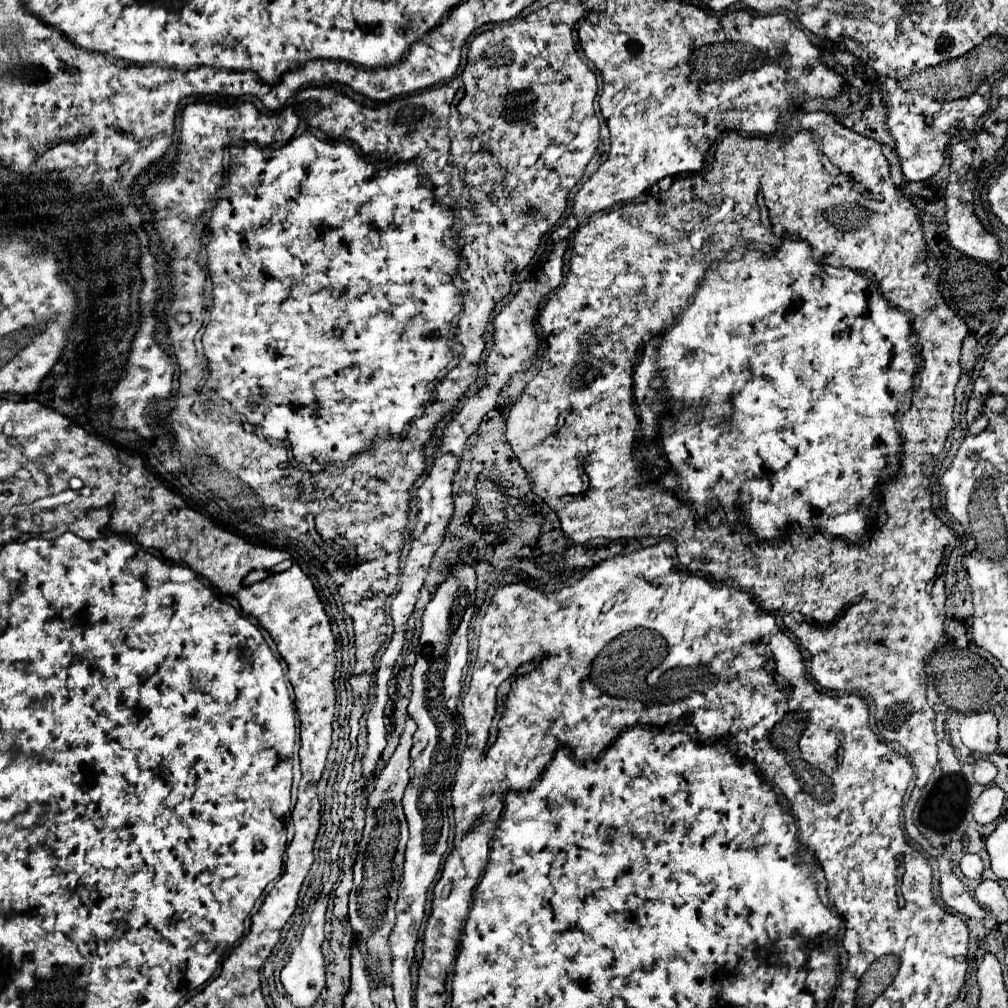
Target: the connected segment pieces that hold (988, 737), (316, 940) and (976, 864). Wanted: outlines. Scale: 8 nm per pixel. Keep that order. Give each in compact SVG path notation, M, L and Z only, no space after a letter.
M993 713L967 715L959 725L959 733L973 753L991 755L997 751L997 717Z
M317 899L313 913L311 913L311 921L305 927L301 941L293 949L289 963L281 969L281 983L297 1007L311 1007L325 985L325 957L321 953L321 945L325 941L325 929L323 929L325 927L325 909L327 909L327 899Z
M963 855L959 867L961 867L961 871L963 871L963 875L965 875L967 879L975 879L975 881L981 879L983 861L981 861L979 855Z

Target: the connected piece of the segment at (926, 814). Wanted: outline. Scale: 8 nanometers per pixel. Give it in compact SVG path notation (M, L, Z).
M935 719L939 761L937 761L927 785L923 787L921 797L913 811L913 821L915 821L917 829L939 853L963 851L967 835L971 835L977 829L973 815L971 815L971 807L973 807L975 799L979 797L979 793L985 789L985 787L973 783L975 759L971 755L971 751L965 749L965 745L959 741L957 723L959 721L951 721L951 719L947 719L947 721Z

